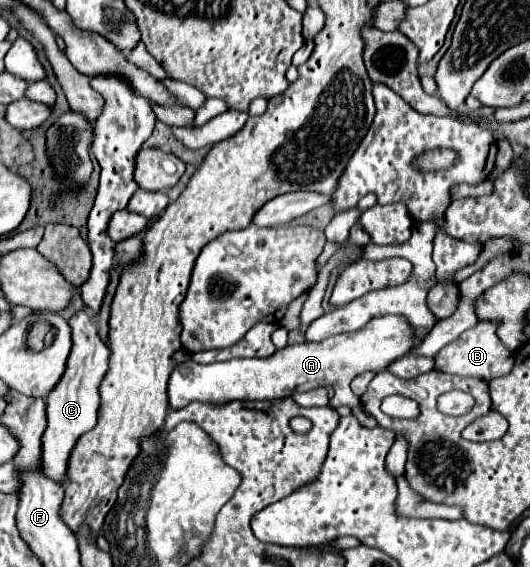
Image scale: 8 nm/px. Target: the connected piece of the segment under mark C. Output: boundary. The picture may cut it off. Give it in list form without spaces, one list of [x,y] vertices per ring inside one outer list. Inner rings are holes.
[[[86,309],[76,311],[68,325],[72,327],[72,351],[66,361],[66,371],[56,383],[56,389],[52,389],[46,397],[46,415],[48,415],[48,427],[44,431],[44,443],[42,443],[42,465],[48,477],[54,481],[66,483],[66,463],[70,457],[70,451],[78,437],[86,431],[90,431],[96,425],[96,411],[98,411],[98,385],[108,369],[108,347],[98,335],[96,325],[92,323],[92,317],[86,313]]]

